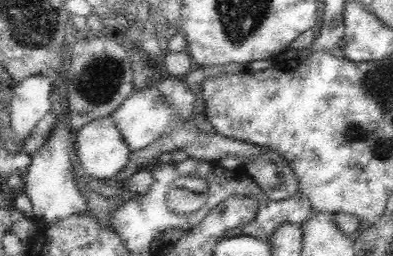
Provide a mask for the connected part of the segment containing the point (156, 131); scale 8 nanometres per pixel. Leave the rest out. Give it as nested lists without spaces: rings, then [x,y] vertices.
[[[149,86],[136,90],[135,94],[128,96],[110,115],[130,152],[139,152],[157,141],[161,134],[169,130],[171,124],[180,120],[175,111],[171,110],[171,105],[167,103],[161,91],[157,87]]]

